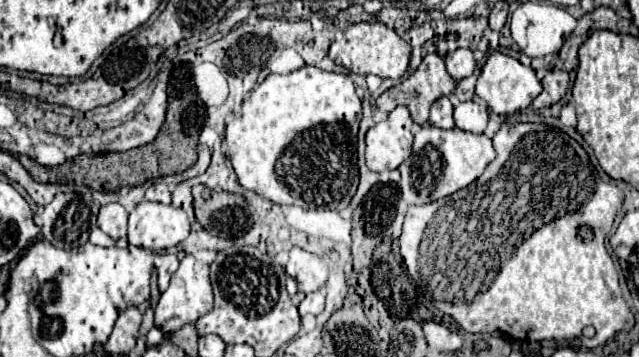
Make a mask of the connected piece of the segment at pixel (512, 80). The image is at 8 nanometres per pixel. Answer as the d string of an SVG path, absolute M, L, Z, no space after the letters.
M498 51L486 59L482 73L478 77L478 83L476 83L476 95L486 101L490 111L494 111L498 115L512 115L520 109L526 109L540 93L542 93L542 85L534 73L534 69L526 67L518 59L512 59Z

